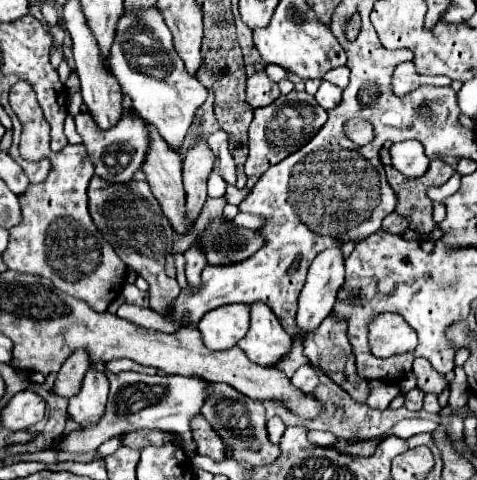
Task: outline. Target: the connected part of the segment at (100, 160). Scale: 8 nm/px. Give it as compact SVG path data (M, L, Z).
M79 113L75 115L75 125L99 177L105 177L113 183L125 183L133 179L133 173L141 167L141 161L147 153L147 127L137 115L123 115L111 129L99 129L89 113Z

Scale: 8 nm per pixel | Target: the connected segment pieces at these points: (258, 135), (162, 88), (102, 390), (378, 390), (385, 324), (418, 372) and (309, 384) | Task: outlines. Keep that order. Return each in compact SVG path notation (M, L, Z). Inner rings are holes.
M291 91L287 95L279 95L271 105L257 107L253 111L253 121L249 125L249 155L245 161L245 173L247 173L247 189L253 189L253 185L259 181L259 177L277 161L283 161L293 151L301 149L305 141L309 141L317 129L327 121L325 109L317 105L315 97L307 91Z
M151 5L147 9L141 7L137 9L137 13L123 13L119 17L117 33L109 51L109 67L111 73L117 77L123 93L133 101L133 109L139 113L139 117L153 123L159 129L161 137L175 151L179 151L193 123L195 111L207 99L207 89L197 81L195 75L191 75L185 69L181 57L177 57L177 51L173 47L173 37L157 5ZM139 33L147 33L149 37L157 39L161 49L151 49L141 45L137 41Z
M89 367L79 393L69 397L69 415L79 423L87 421L97 421L101 413L105 411L105 401L107 401L107 391L109 391L109 379L103 371Z
M371 381L371 395L367 399L367 405L371 409L387 409L393 397L401 393L399 385L387 383L387 381Z
M383 313L369 325L369 343L375 357L391 357L413 351L417 347L417 333L405 325L401 315Z
M415 359L413 361L413 373L417 377L417 387L423 391L423 393L435 393L439 395L445 387L447 387L447 381L443 375L439 375L431 363L427 359Z
M307 363L307 365L303 365L303 367L299 367L297 371L295 371L295 375L291 377L291 383L293 383L293 387L297 387L299 391L303 391L303 393L309 393L315 385L317 385L317 371Z

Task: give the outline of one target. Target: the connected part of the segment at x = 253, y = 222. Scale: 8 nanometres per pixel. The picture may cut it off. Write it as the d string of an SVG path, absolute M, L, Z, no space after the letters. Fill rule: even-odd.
M239 213L239 215L233 219L233 223L235 223L237 227L245 227L245 229L259 229L259 227L263 225L261 217L255 217L255 215L249 215L249 213Z

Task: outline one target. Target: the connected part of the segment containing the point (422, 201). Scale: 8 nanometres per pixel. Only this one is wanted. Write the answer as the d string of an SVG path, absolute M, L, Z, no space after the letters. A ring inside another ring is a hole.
M387 165L387 177L389 185L393 187L397 195L397 213L409 219L409 227L413 231L423 231L427 235L433 227L433 201L427 197L427 189L433 185L429 181L429 175L421 177L405 177L399 173L393 165Z

